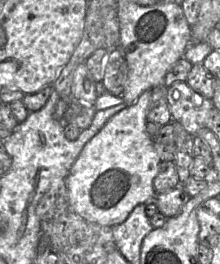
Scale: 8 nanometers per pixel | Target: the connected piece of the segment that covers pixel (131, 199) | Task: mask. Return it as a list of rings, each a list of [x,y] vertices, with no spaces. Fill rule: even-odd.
[[[146,90],[133,104],[112,116],[72,165],[66,179],[68,199],[85,220],[113,227],[123,223],[136,206],[154,203],[157,193],[153,181],[161,159],[146,129],[150,98],[151,90]]]

